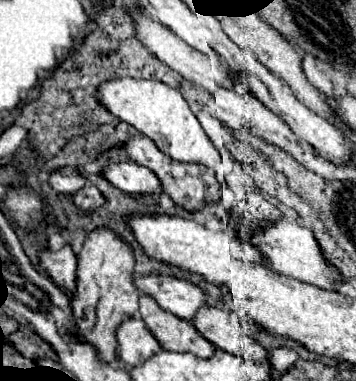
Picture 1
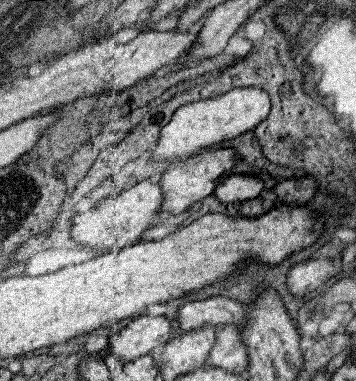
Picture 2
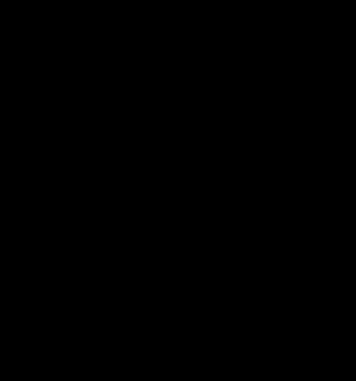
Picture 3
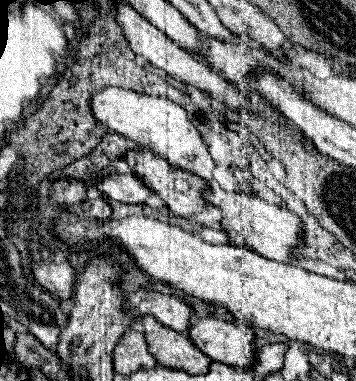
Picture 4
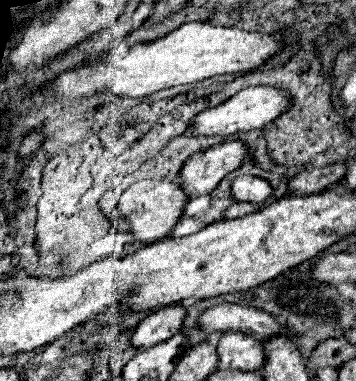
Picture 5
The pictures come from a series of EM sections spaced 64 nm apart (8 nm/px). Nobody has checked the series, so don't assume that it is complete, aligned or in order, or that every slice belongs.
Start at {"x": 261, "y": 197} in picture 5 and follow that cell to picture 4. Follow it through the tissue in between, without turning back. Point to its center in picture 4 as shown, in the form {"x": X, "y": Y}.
{"x": 127, "y": 189}

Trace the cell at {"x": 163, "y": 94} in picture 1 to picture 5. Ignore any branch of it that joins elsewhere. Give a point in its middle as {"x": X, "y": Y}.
{"x": 251, "y": 109}

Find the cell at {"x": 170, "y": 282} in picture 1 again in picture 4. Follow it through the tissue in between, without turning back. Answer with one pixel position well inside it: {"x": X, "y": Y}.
{"x": 173, "y": 313}

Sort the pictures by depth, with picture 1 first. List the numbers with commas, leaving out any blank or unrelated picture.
1, 4, 2, 5

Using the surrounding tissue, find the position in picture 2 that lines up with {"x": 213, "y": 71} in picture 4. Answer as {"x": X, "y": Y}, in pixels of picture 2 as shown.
{"x": 142, "y": 71}

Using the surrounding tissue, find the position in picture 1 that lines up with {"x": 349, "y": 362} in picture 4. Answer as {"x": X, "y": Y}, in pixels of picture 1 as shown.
{"x": 352, "y": 375}

